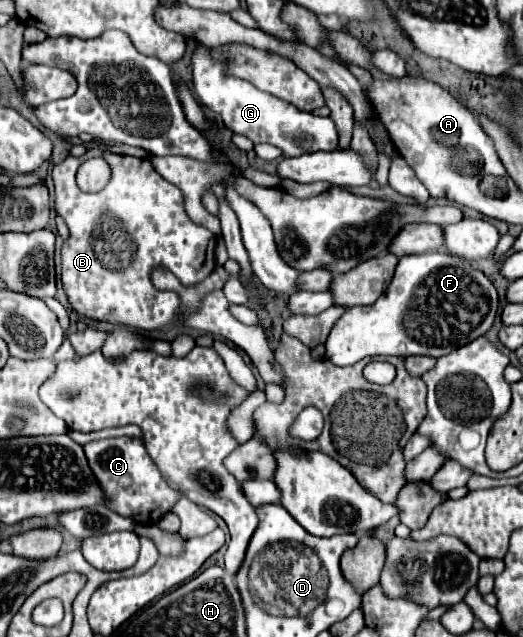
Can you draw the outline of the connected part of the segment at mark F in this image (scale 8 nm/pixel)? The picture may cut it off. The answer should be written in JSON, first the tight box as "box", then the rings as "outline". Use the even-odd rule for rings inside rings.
{"box":[324,252,498,366],"outline":[[[446,252],[402,256],[390,286],[372,306],[352,306],[346,310],[346,314],[342,314],[342,318],[338,318],[338,322],[332,326],[328,334],[324,358],[334,362],[336,366],[354,364],[366,356],[406,358],[412,354],[424,354],[424,356],[438,358],[450,354],[450,350],[456,350],[480,338],[492,326],[496,318],[496,310],[498,310],[496,288],[480,270],[472,268],[470,262]]]}

